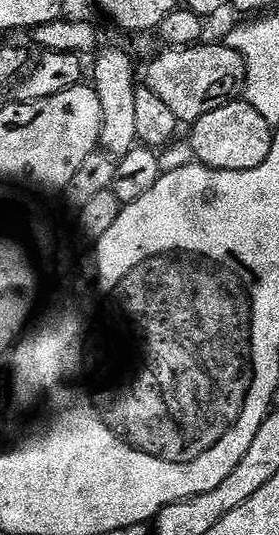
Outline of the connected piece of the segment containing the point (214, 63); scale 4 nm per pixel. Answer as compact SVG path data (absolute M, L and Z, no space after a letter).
M225 44L206 45L163 49L163 54L152 59L146 70L144 85L168 104L182 124L193 124L200 116L208 116L208 112L216 112L224 104L239 101L246 92L246 65L240 52Z

